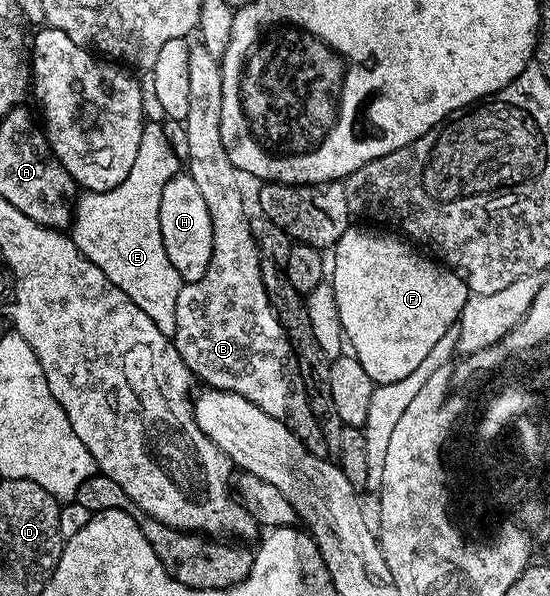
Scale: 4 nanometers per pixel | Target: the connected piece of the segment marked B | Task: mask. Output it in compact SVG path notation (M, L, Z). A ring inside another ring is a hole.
M201 42L191 43L188 47L188 114L184 121L184 130L188 134L188 159L184 162L185 171L192 178L192 182L196 182L196 186L200 189L200 195L204 198L204 203L208 206L208 218L212 218L212 262L208 262L208 270L204 270L204 278L200 278L191 284L183 283L180 294L176 298L176 330L172 337L176 350L180 354L180 358L184 358L184 362L188 366L188 370L194 373L199 381L203 380L203 385L219 388L225 392L235 392L244 398L248 398L248 402L252 402L256 406L260 406L260 410L264 410L264 414L272 414L272 418L276 418L280 422L284 422L284 426L288 426L288 430L292 430L300 438L300 442L304 442L304 446L317 456L326 456L326 443L324 442L324 434L320 434L320 426L316 422L316 418L312 414L312 410L308 406L308 398L304 390L304 382L300 378L300 370L296 366L296 358L292 346L288 342L286 332L282 328L282 323L278 321L278 315L272 310L272 306L268 302L268 294L264 290L264 282L262 281L262 262L263 257L258 250L258 244L254 240L254 229L251 221L246 221L246 200L242 197L242 184L238 181L240 177L239 169L232 166L231 160L228 158L226 143L220 138L220 106L222 105L222 90L224 87L224 68L216 58L212 58L208 54L208 49Z

